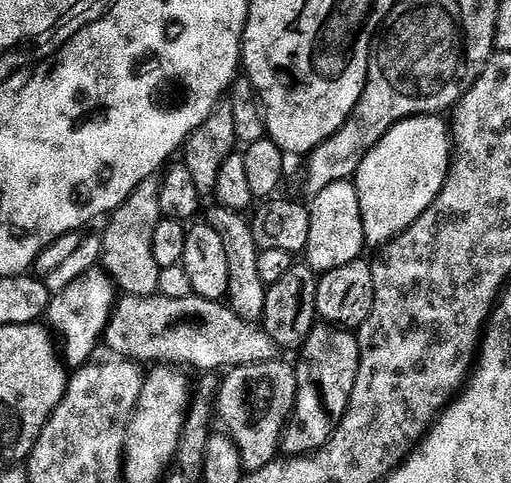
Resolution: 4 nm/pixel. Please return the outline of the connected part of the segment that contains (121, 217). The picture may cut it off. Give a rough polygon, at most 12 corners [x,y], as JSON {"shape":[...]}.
{"shape":[[153,192],[131,193],[100,234],[105,276],[123,294],[152,297],[158,264],[148,230]]}

